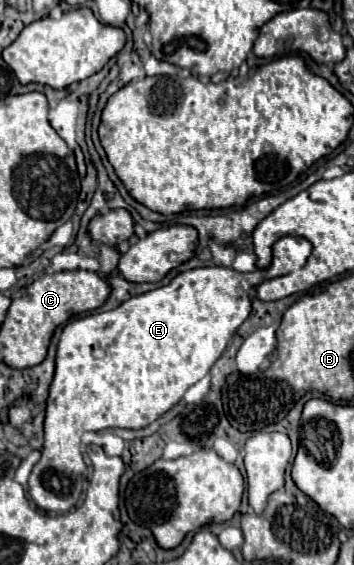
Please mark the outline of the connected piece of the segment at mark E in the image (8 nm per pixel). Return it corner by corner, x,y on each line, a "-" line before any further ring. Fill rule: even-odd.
282,237
274,243
274,257
268,269
258,269
252,273
238,273
230,267
198,267
178,273
168,285
154,291
130,297
120,307
112,311
94,313
68,323
60,335
56,351
54,381
50,385
44,433
46,441
42,447
42,457
34,465
28,485
30,497
44,511
64,513
70,511
80,495
88,473
88,467
80,453
80,437
84,431
102,431
110,427
142,429
172,409
186,389
200,381
210,367
224,353
228,341
236,329
250,315
248,285
260,285
262,281
292,273
308,261
312,245
304,237

